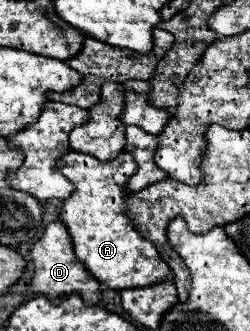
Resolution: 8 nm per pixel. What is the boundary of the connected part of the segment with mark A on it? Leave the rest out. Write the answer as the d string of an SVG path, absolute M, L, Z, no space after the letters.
M68 152L60 160L60 170L76 186L74 194L62 202L60 220L72 236L78 260L92 272L92 276L96 276L96 280L114 290L144 288L174 280L170 266L160 258L156 246L142 238L126 214L126 198L130 196L126 182L138 170L136 160L128 152L122 152L116 162L100 162L90 154Z

